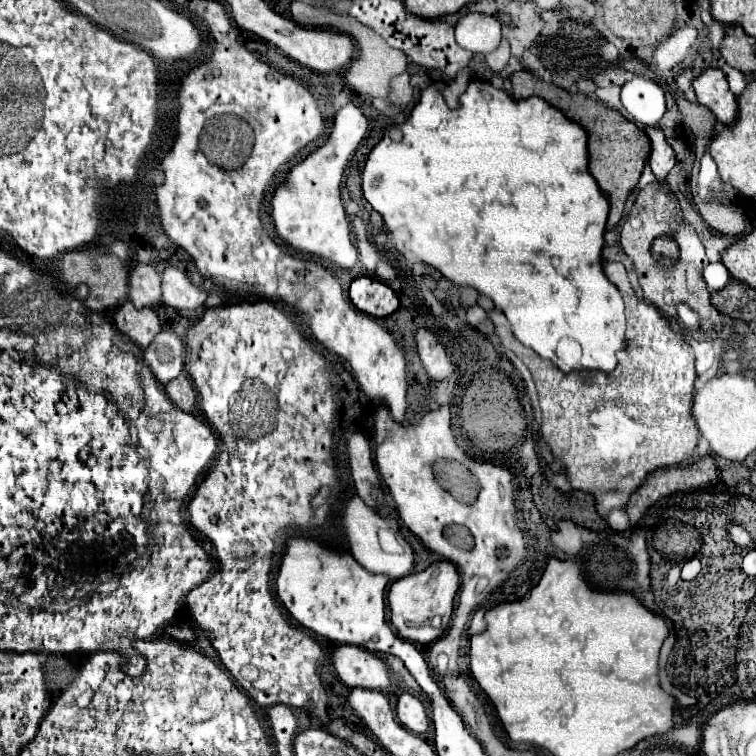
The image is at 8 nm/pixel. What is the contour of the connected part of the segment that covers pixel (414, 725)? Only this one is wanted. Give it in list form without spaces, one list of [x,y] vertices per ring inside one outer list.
[[[404,691],[400,697],[398,697],[398,705],[396,705],[396,717],[400,719],[400,723],[422,735],[428,731],[428,717],[426,717],[426,709],[424,709],[424,703],[414,697],[412,693]]]

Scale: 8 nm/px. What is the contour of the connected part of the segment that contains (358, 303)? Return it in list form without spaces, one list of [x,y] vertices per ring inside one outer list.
[[[358,277],[350,283],[348,297],[352,305],[372,317],[388,317],[398,309],[396,293],[376,277]]]

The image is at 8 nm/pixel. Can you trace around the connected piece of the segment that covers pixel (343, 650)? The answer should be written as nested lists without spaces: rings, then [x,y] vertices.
[[[336,645],[332,663],[340,681],[348,687],[384,689],[390,685],[388,669],[382,657],[356,645]]]

